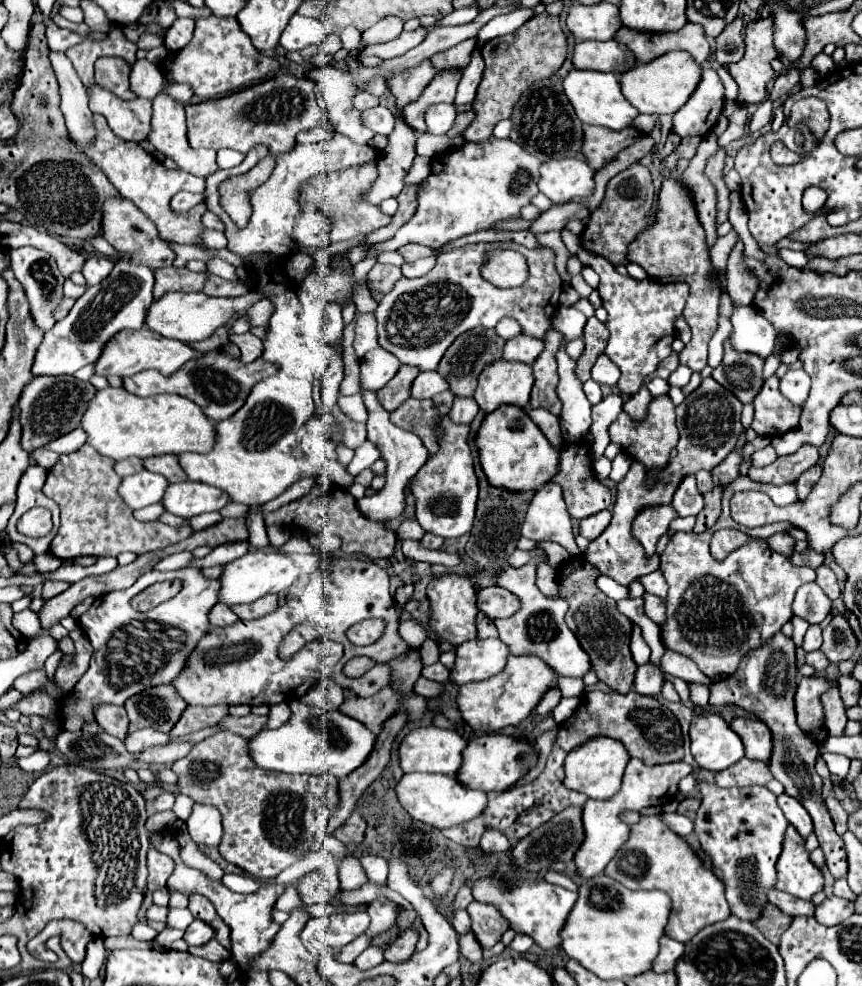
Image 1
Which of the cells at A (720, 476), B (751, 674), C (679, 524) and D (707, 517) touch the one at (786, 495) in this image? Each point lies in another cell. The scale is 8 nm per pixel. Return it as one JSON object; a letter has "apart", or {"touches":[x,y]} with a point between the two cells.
{"A":{"touches":[732,481]},"B":{"touches":[746,655]},"C":{"touches":[682,531]},"D":{"touches":[717,518]}}

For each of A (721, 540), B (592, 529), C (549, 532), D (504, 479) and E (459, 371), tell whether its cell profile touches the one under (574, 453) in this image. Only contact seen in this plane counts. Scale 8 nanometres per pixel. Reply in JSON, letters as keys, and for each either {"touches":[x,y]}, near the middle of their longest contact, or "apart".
{"A":"apart","B":{"touches":[593,514]},"C":{"touches":[563,497]},"D":{"touches":[557,466]},"E":"apart"}

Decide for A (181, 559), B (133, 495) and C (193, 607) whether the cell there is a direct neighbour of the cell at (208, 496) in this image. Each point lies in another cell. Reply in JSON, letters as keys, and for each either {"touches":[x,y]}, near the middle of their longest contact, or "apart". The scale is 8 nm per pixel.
{"A":"apart","B":{"touches":[164,492]},"C":"apart"}

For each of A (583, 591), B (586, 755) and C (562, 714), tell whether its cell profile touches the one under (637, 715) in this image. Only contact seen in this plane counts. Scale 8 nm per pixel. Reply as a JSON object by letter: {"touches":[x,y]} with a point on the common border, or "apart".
{"A":{"touches":[620,692]},"B":{"touches":[604,736]},"C":{"touches":[572,715]}}

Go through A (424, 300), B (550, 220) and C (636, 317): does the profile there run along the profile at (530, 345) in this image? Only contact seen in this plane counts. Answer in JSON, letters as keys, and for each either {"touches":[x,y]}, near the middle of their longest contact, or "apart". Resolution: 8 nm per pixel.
{"A":{"touches":[532,336]},"B":"apart","C":"apart"}

